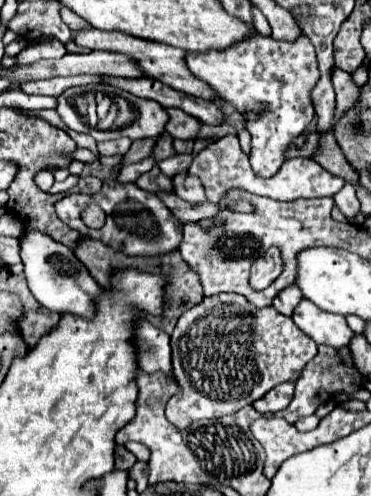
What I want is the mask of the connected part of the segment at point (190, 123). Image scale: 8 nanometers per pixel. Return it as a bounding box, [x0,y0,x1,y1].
[166,108,200,140]

